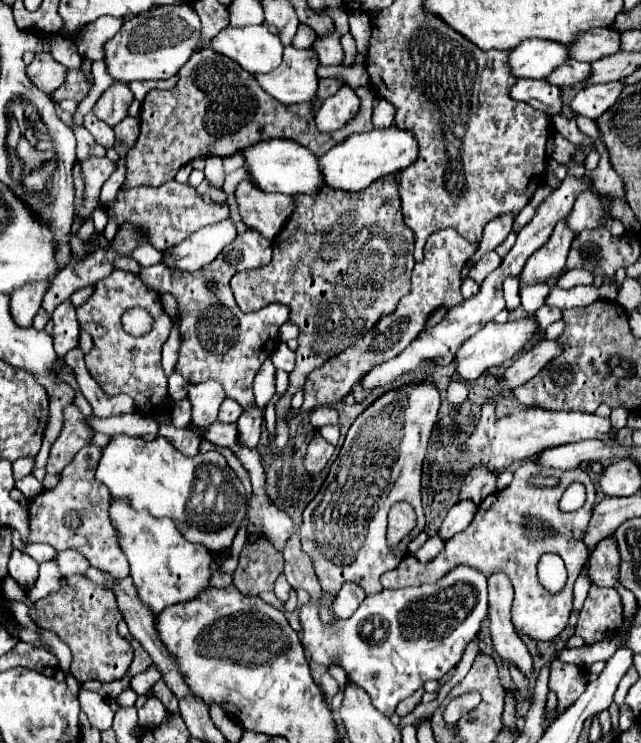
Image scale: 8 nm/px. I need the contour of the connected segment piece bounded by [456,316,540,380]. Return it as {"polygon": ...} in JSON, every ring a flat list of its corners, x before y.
{"polygon":[[522,316,518,320,510,320,504,324,494,324,490,322,488,326,484,326,484,330,480,330,476,336,472,336,458,352,456,352,456,362,458,362,458,374,462,380,476,380,484,370,488,368,496,368,502,362,512,360,516,354,520,354,524,350,524,346,528,342,532,342,536,338,540,330,540,322,532,316]]}

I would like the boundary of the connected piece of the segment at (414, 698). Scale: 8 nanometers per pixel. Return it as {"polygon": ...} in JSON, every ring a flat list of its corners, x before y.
{"polygon":[[424,688,418,689,410,698,406,698,406,700,402,700,398,706,396,706,396,714,400,714,400,716,406,716,408,712,412,712,414,710,414,706,420,702,420,698,422,698,422,694,425,693]]}

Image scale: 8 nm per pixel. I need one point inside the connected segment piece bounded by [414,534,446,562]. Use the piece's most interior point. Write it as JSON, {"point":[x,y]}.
{"point":[435,545]}

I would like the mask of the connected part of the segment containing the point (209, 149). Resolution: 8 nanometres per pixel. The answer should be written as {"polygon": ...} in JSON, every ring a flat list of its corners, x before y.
{"polygon":[[202,48,180,68,174,88,150,90,146,94,140,110,140,138,136,148,128,152,122,190,134,186,160,186,174,180,176,170,198,156,224,158,270,138,288,138,310,148,316,156,324,156,350,134,370,132,374,128,372,113,376,93,370,88,359,87,361,103,354,122,348,122,336,136,320,134,314,116,310,114,312,102,284,106,264,92,262,86,258,86,258,80,246,70,240,70,228,56]]}

